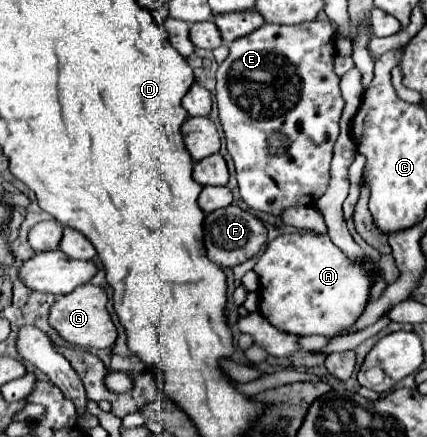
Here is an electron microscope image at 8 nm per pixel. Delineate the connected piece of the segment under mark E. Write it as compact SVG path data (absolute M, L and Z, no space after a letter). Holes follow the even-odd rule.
M327 20L303 22L297 26L263 24L249 36L241 36L229 44L229 56L215 74L215 102L227 138L227 150L235 162L239 194L249 208L279 216L283 208L295 204L313 206L315 200L327 190L333 144L339 136L339 118L345 106L339 76L333 72L333 60L335 28ZM273 132L287 134L287 150L271 154L269 134Z

